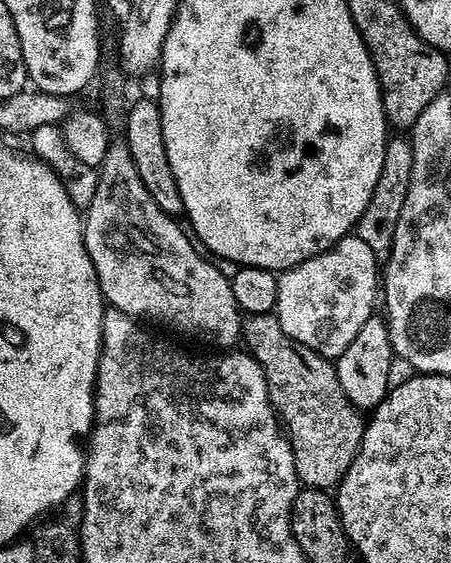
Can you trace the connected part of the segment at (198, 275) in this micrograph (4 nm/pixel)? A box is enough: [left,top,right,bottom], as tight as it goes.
[83,138,244,342]

